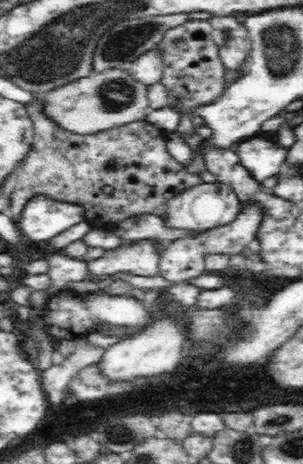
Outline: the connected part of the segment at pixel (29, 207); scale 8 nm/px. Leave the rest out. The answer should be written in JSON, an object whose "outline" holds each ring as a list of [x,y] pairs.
{"outline":[[[36,193],[21,208],[15,229],[25,241],[47,242],[60,236],[70,226],[85,220],[84,212],[75,204]]]}

